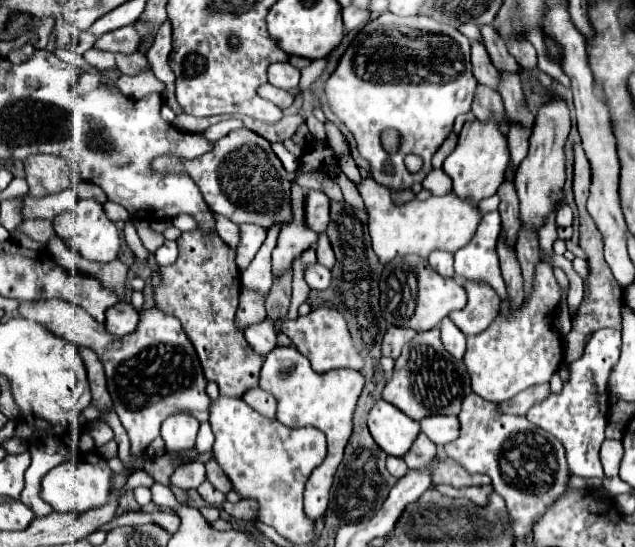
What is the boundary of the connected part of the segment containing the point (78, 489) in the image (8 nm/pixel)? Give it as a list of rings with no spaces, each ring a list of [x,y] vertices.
[[[93,453],[83,455],[81,459],[63,461],[61,465],[49,469],[45,477],[41,479],[41,499],[49,503],[55,511],[67,513],[67,511],[87,511],[105,505],[107,493],[111,489],[111,469],[107,467],[105,459]]]

